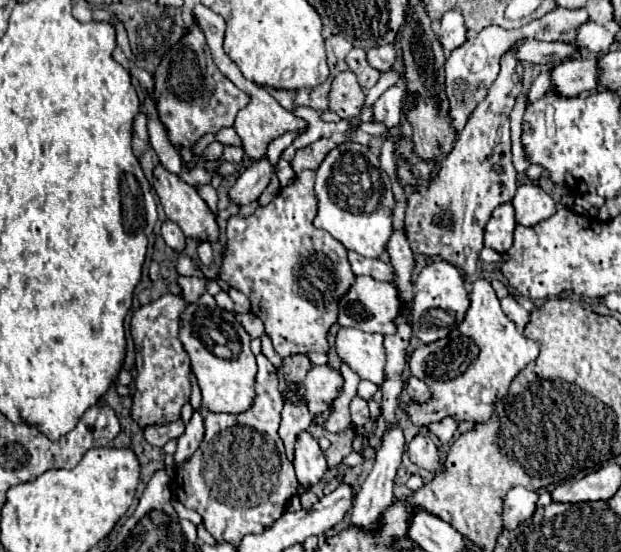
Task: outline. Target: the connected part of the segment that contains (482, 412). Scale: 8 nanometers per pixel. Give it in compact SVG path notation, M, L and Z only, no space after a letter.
M476 279L470 285L470 306L468 315L464 317L464 337L462 335L448 337L446 343L440 339L432 345L418 347L410 355L408 365L410 365L412 375L416 375L420 381L424 381L432 389L432 399L428 403L424 403L424 405L410 403L408 405L408 415L410 415L412 423L418 427L424 427L424 425L444 419L446 415L452 415L458 421L474 421L474 423L488 421L492 415L494 403L506 395L510 381L518 375L520 369L524 369L530 361L534 361L538 357L538 351L540 351L540 347L534 341L526 339L522 333L518 333L516 325L504 315L504 311L500 307L500 299L496 297L490 281Z

